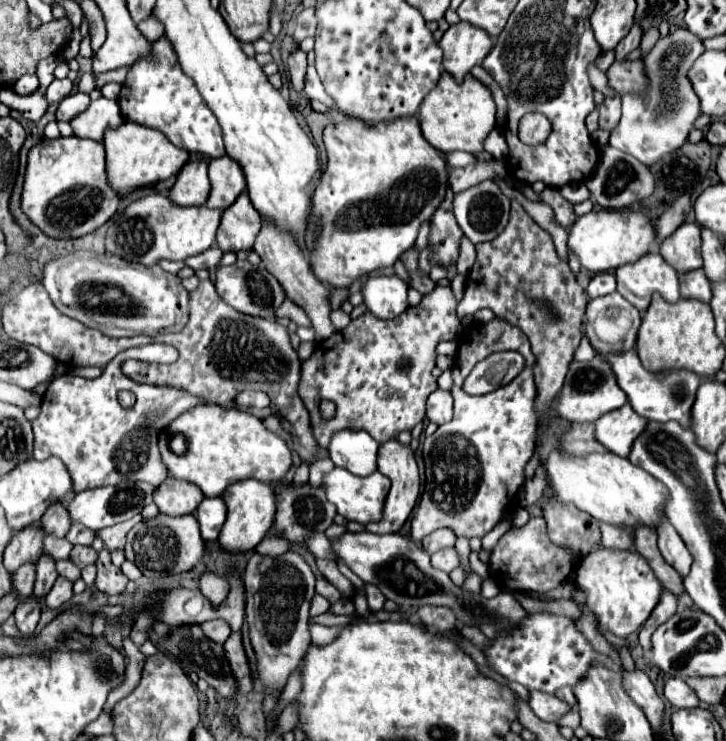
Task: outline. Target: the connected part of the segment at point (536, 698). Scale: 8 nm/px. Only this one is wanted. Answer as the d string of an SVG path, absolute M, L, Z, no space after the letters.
M530 691L530 709L542 721L558 721L562 715L572 711L572 707L566 701L542 691Z

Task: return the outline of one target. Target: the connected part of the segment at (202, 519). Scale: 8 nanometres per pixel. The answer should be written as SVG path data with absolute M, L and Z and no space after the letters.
M206 497L196 511L196 519L200 523L202 539L216 541L224 521L226 521L226 505L224 505L222 497L212 497L212 499Z

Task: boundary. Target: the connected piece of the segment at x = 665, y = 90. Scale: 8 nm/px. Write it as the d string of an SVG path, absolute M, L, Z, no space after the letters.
M672 27L668 35L656 41L652 51L642 57L650 85L646 93L622 95L622 117L610 133L612 147L630 153L644 165L654 165L686 143L688 133L694 129L694 121L700 115L700 101L690 85L688 71L702 51L702 39L686 27Z

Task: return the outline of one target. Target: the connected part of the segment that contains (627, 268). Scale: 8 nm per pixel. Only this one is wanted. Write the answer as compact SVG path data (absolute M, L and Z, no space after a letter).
M648 253L632 265L622 265L614 275L618 281L616 291L630 301L640 315L646 313L654 291L658 291L668 303L676 303L680 299L678 273L662 259L660 253Z

